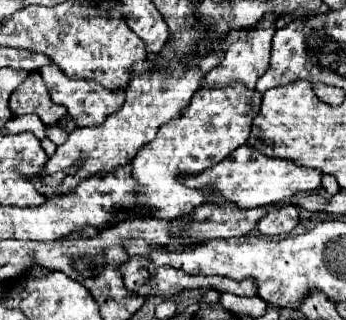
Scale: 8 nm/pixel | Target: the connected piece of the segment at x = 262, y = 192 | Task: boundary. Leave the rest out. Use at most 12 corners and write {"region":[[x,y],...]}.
{"region":[[243,145],[185,185],[259,207],[313,191],[319,169]]}

